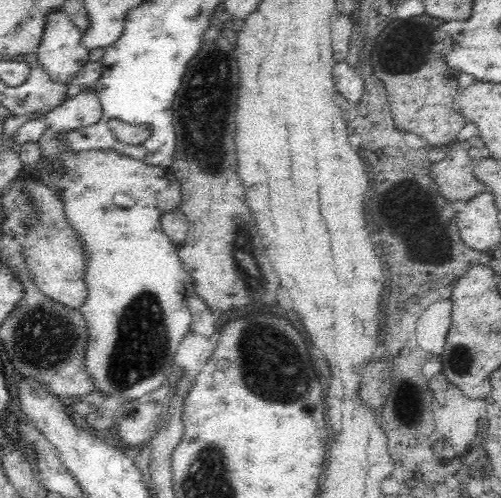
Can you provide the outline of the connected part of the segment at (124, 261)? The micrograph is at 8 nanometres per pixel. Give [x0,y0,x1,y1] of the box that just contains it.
[38,88,195,401]

